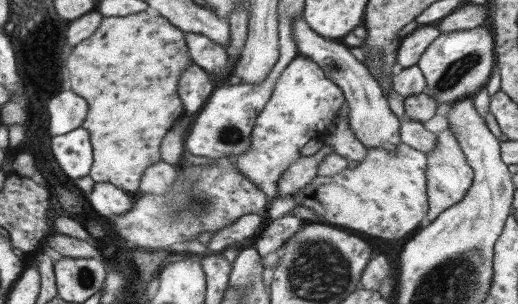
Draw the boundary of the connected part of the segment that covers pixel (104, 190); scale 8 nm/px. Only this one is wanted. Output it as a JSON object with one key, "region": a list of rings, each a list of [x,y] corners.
{"region":[[[95,183],[87,198],[94,210],[111,220],[128,212],[135,203],[135,198],[112,183]]]}

